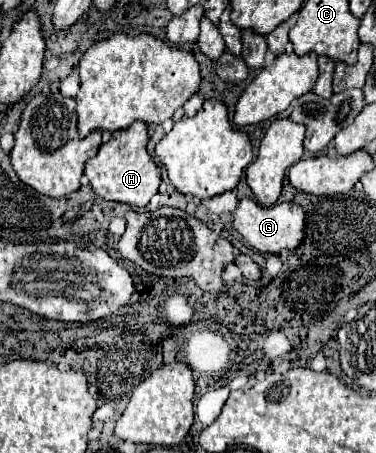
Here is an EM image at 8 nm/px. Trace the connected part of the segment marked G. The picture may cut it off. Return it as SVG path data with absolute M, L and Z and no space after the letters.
M249 198L239 200L233 212L235 230L261 254L279 254L283 248L297 248L303 240L305 214L295 202L279 202L273 206L261 206Z

